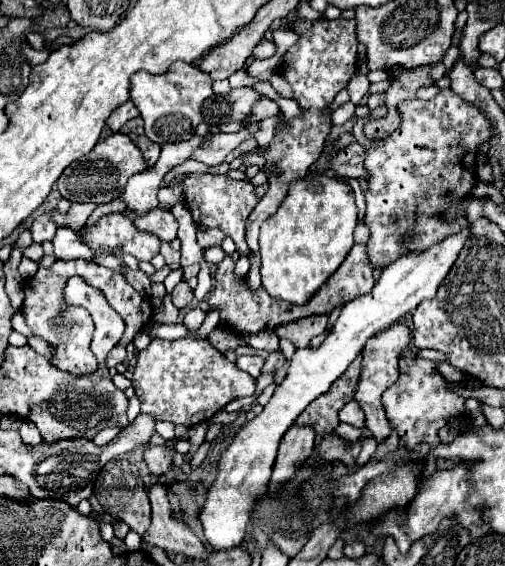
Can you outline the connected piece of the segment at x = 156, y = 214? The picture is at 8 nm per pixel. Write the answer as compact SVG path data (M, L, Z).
M153 208L153 210L149 210L143 216L137 216L133 210L125 210L123 214L133 220L133 224L137 226L137 230L141 230L141 232L153 232L153 236L157 236L163 242L171 242L171 240L177 238L177 220L167 210Z

